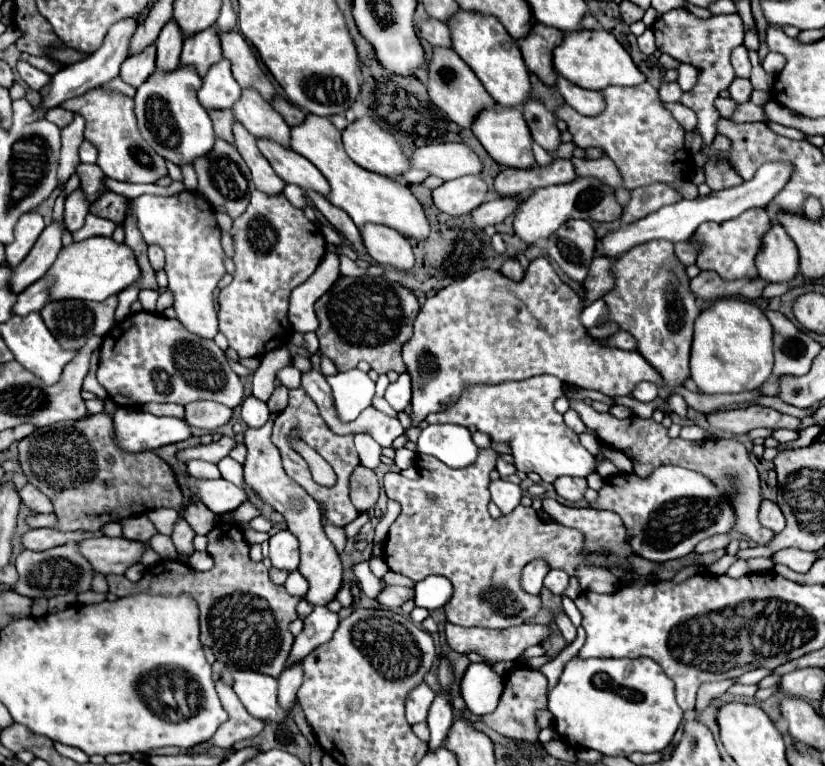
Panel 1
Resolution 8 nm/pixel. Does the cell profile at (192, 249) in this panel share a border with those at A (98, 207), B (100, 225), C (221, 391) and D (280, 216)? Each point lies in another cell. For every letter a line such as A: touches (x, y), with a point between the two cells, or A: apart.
A: touches (125, 207)
B: apart
C: touches (190, 331)
D: touches (216, 310)

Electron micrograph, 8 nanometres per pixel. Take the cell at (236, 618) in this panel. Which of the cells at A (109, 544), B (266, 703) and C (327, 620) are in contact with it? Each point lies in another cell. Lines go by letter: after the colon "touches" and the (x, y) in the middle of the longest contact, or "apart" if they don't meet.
A: touches (116, 574)
B: touches (255, 671)
C: touches (290, 650)

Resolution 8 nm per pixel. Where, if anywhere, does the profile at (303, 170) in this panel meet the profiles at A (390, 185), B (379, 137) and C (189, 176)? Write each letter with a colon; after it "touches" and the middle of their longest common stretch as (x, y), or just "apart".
A: touches (315, 166)
B: apart
C: apart

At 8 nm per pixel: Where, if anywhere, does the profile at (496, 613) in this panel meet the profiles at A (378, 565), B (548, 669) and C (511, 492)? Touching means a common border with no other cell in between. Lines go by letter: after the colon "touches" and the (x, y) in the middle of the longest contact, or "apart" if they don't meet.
A: touches (386, 562)
B: apart
C: touches (489, 490)

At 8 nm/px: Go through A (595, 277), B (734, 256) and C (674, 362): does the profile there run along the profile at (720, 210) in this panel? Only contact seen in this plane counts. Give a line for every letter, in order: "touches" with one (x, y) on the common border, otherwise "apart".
A: touches (605, 256)
B: touches (727, 219)
C: touches (642, 243)

